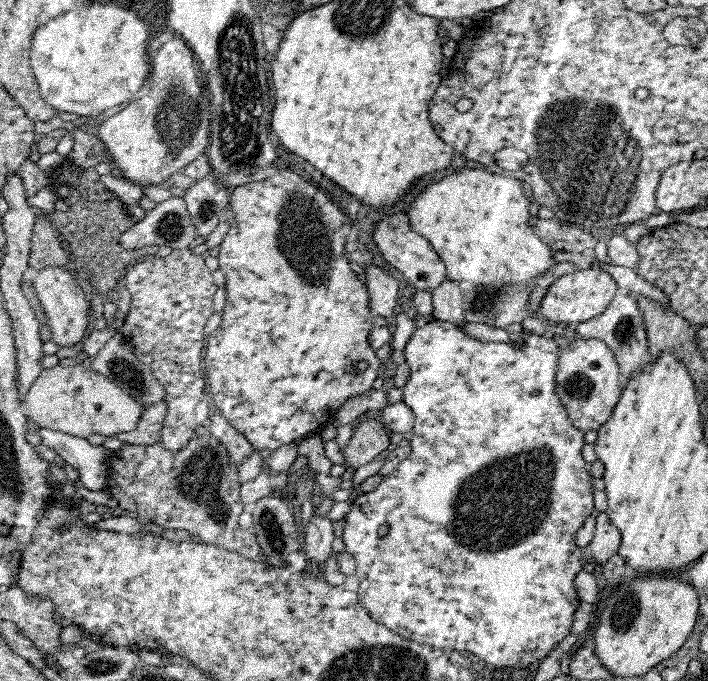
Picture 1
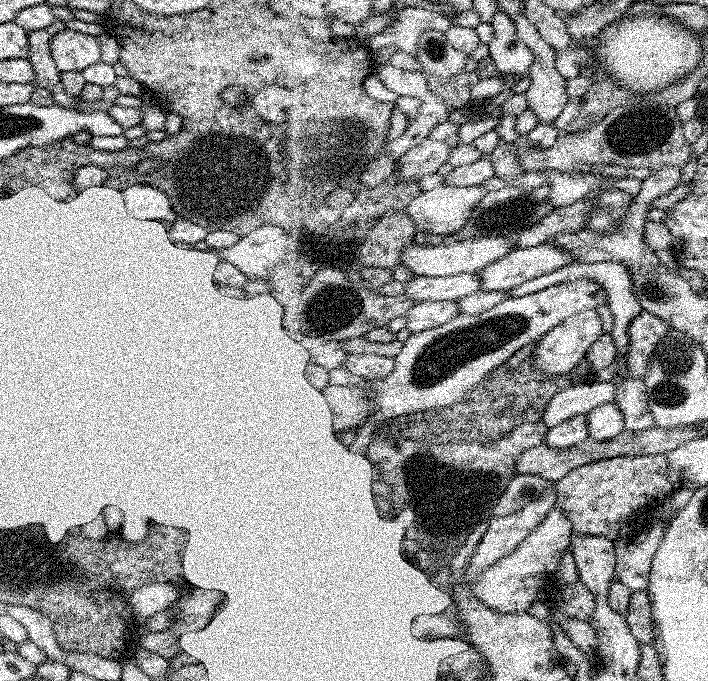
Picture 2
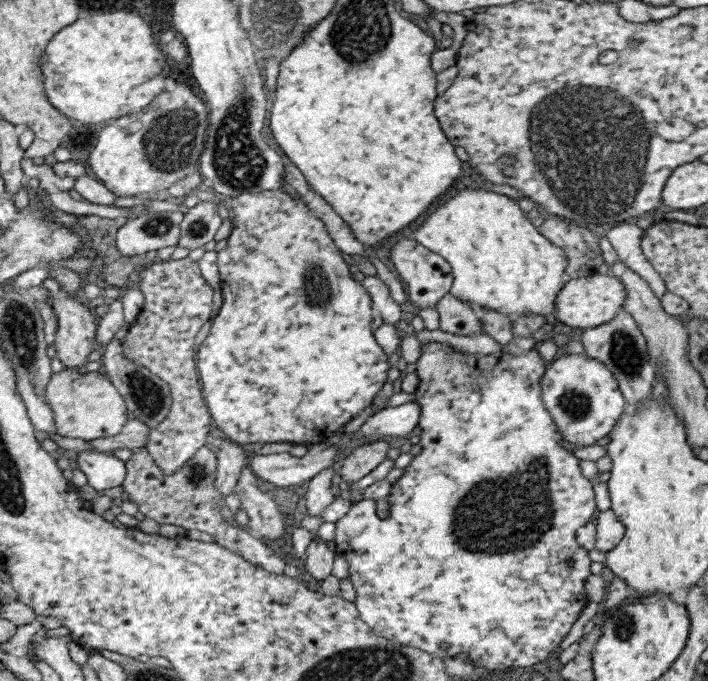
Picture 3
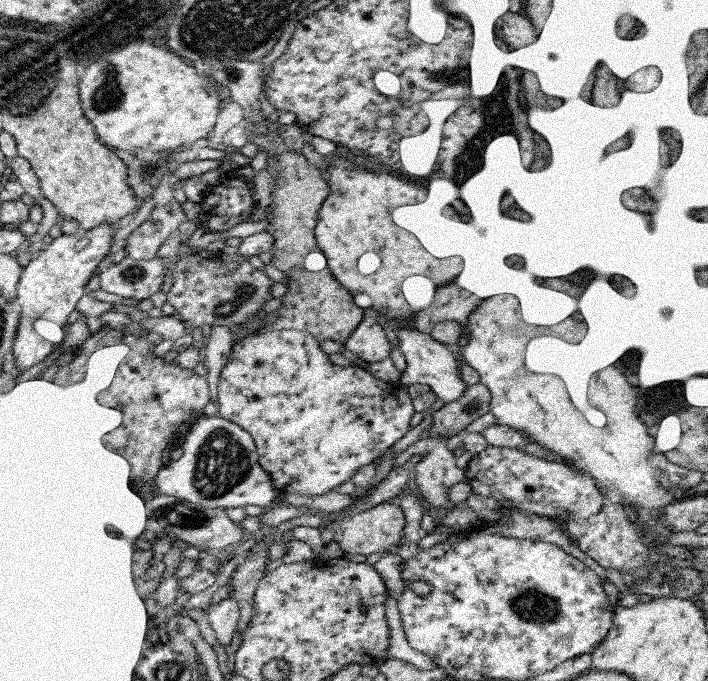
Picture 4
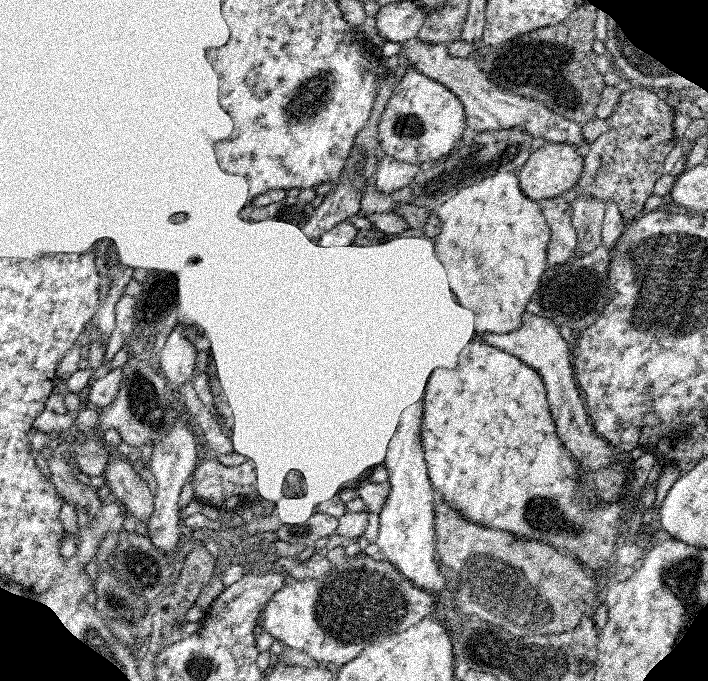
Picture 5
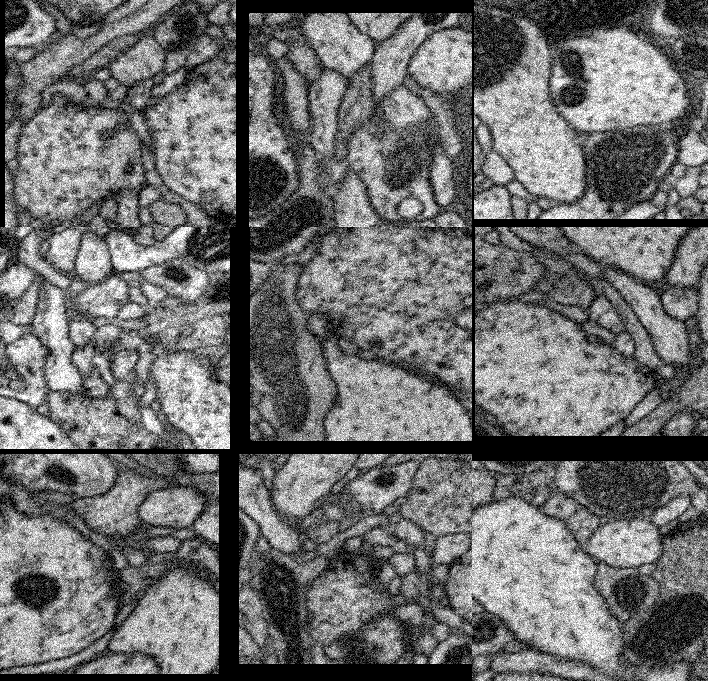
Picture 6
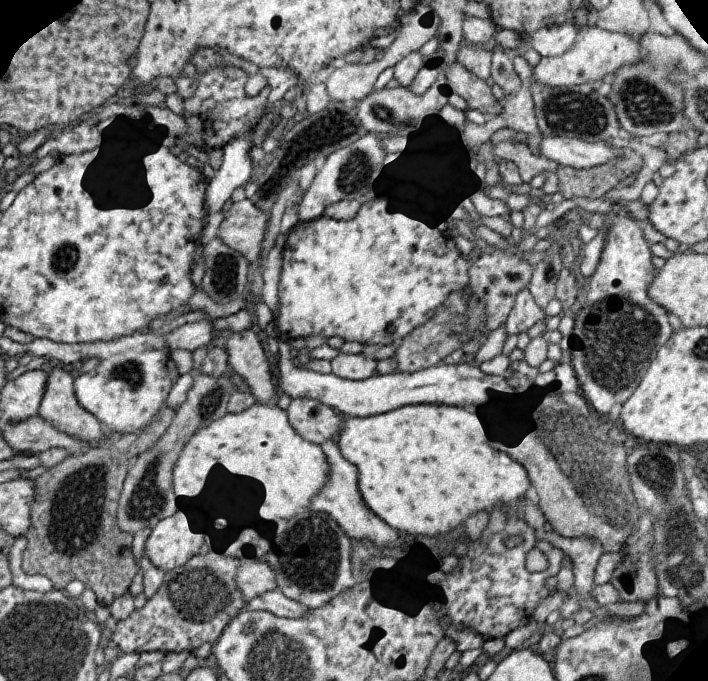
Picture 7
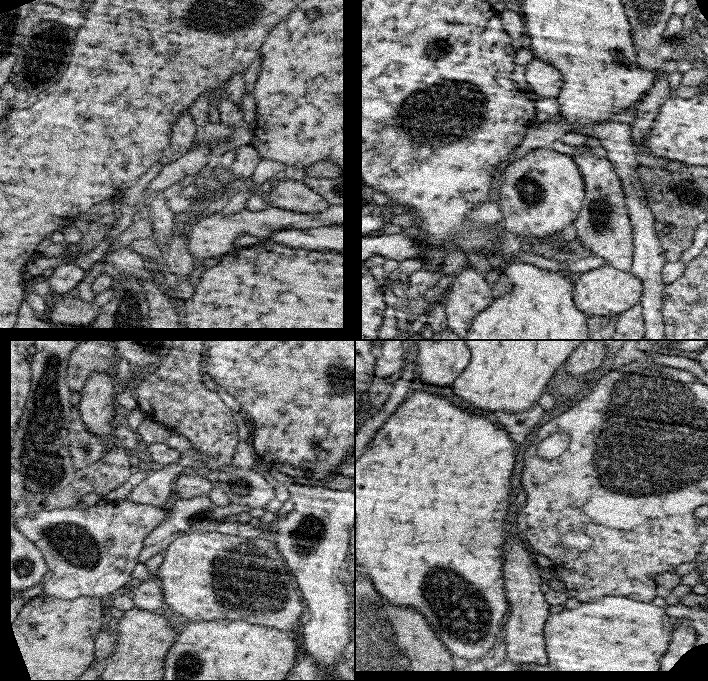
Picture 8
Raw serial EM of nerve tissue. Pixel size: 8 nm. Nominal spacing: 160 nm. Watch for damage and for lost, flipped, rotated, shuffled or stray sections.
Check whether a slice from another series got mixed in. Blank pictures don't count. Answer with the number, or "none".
2

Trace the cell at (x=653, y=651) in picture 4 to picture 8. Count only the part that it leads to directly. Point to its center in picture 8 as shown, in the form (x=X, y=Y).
(x=576, y=23)

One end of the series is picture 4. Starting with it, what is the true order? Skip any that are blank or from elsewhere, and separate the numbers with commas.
4, 6, 7, 5, 8, 3, 1

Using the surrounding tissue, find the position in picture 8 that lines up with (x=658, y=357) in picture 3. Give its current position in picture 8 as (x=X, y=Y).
(x=641, y=221)

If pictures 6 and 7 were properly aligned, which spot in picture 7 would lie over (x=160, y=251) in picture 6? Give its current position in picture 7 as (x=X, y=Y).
(x=402, y=110)

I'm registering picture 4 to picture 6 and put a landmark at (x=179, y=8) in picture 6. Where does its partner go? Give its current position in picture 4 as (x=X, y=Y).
(x=410, y=462)

